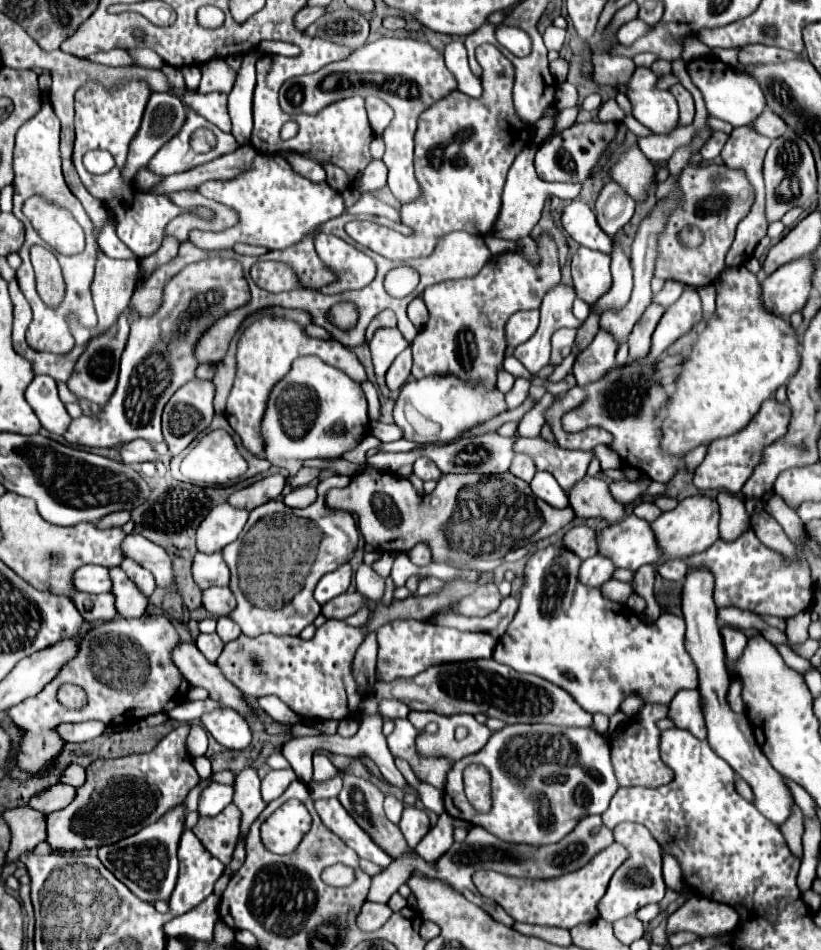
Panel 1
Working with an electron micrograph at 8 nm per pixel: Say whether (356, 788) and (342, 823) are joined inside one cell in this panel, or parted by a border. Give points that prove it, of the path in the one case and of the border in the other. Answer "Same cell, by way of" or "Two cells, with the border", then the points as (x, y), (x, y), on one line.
Two cells, with the border (338, 798), (341, 805), (345, 807), (349, 815), (356, 821), (356, 824), (365, 833), (368, 833), (369, 837), (394, 860)

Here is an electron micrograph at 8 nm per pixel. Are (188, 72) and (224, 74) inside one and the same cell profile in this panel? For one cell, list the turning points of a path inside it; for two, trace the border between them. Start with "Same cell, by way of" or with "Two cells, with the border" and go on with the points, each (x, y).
Two cells, with the border (197, 91), (202, 77), (201, 70), (199, 69), (198, 65)

